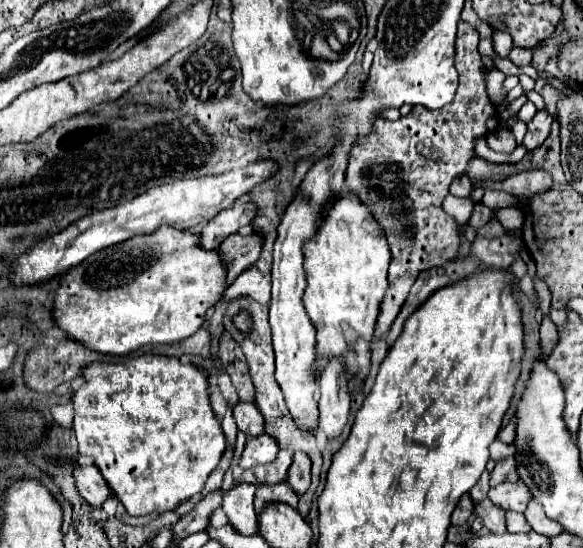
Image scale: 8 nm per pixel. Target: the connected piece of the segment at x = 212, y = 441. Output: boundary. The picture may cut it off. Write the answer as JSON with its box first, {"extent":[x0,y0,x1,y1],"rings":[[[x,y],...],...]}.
{"extent":[72,354,226,516],"rings":[[[142,354],[138,358],[130,358],[130,360],[124,360],[124,362],[94,362],[94,364],[88,364],[82,368],[82,378],[84,378],[84,384],[74,390],[74,396],[72,396],[72,404],[74,404],[74,436],[78,440],[78,454],[80,456],[90,456],[94,460],[94,464],[98,466],[98,470],[102,472],[104,480],[108,482],[110,490],[118,496],[118,500],[124,504],[126,512],[130,516],[144,516],[144,514],[162,514],[162,512],[168,512],[168,510],[174,510],[180,502],[188,500],[190,496],[198,494],[202,488],[204,488],[204,482],[206,478],[210,476],[210,472],[218,466],[220,458],[222,458],[222,452],[226,448],[226,440],[224,440],[224,432],[212,412],[212,406],[210,406],[210,398],[208,398],[208,378],[206,374],[192,366],[192,364],[180,364],[180,358],[168,358],[168,356],[160,356],[160,354]]]}

